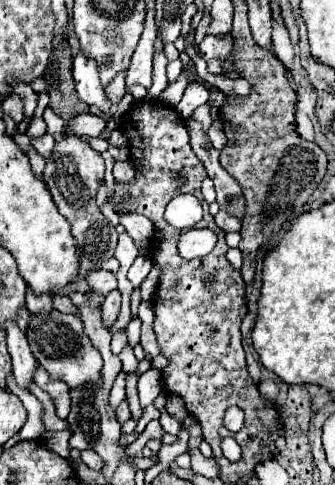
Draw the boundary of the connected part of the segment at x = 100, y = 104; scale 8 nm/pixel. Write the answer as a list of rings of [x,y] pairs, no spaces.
[[[79,51],[75,55],[73,79],[75,79],[75,89],[77,89],[79,97],[81,97],[81,101],[85,101],[89,106],[97,105],[98,108],[105,112],[110,109],[112,102],[103,93],[97,63],[93,63],[93,59],[85,57],[83,51]]]

